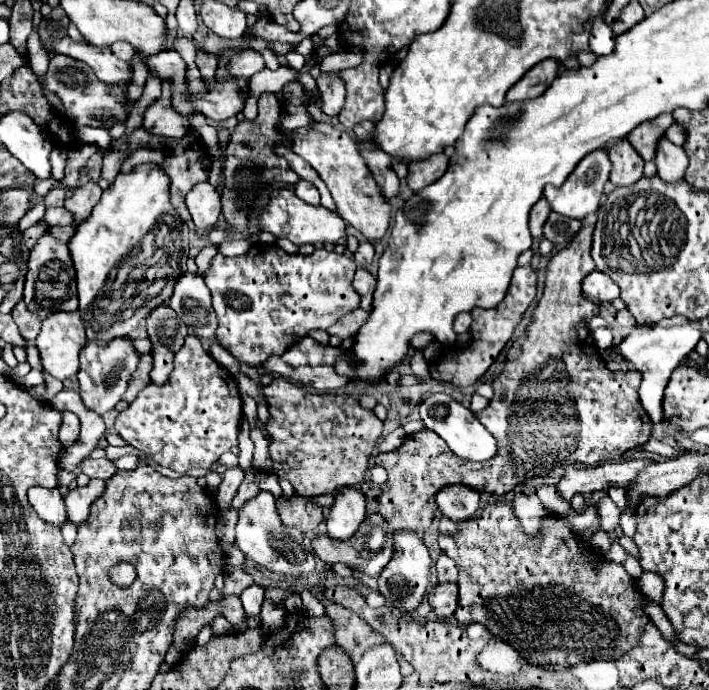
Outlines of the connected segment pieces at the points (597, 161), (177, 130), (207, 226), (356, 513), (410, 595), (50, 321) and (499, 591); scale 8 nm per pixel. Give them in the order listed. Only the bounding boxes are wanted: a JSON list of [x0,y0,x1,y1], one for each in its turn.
[[544,151,612,219],[142,81,192,139],[186,181,222,237],[326,487,366,541],[378,531,430,611],[34,311,86,379],[438,503,650,667]]

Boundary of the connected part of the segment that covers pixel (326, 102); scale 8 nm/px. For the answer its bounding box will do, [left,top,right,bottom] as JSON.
[316,73,346,115]

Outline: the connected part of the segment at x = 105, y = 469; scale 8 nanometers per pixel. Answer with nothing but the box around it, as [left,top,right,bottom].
[82,459,116,479]

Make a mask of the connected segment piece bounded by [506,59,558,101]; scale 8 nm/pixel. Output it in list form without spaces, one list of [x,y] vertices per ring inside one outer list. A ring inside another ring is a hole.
[[[554,59],[542,61],[542,63],[534,65],[534,69],[530,69],[526,73],[526,77],[522,77],[522,81],[518,81],[518,85],[514,85],[506,93],[506,101],[536,99],[550,87],[550,83],[556,77],[558,77],[558,61],[554,61]]]

